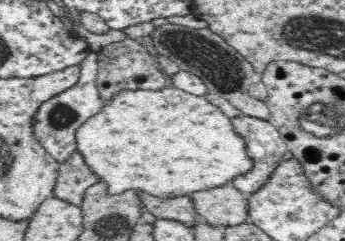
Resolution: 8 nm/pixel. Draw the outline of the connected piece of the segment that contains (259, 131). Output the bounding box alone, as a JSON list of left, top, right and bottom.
[230,115,288,199]

